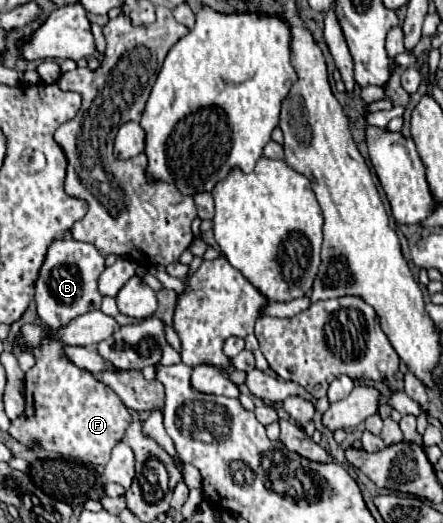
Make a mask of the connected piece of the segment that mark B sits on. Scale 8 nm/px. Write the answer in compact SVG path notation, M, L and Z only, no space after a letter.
M71 237L63 241L51 243L47 251L47 259L39 271L39 279L35 281L35 303L37 315L53 331L67 327L75 317L95 311L101 307L101 295L97 289L97 279L105 269L105 257L95 251L89 243L75 241Z

